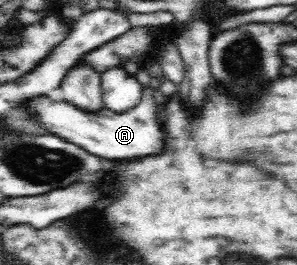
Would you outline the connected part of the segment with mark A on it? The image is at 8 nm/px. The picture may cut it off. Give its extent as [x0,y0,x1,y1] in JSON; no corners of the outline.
[22,91,164,161]

